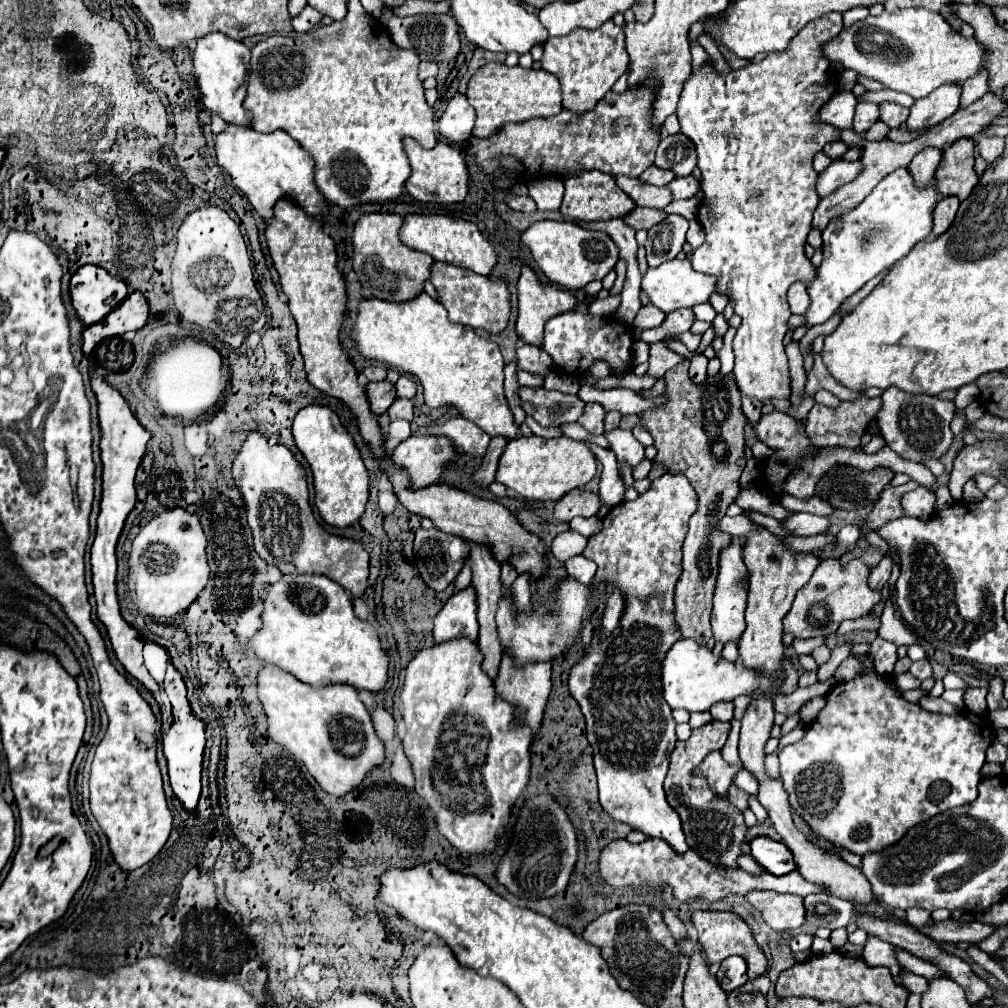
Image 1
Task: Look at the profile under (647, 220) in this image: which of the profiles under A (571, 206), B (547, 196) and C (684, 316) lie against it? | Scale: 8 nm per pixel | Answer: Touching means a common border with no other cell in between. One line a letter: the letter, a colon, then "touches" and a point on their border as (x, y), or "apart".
A: touches (627, 212)
B: apart
C: apart

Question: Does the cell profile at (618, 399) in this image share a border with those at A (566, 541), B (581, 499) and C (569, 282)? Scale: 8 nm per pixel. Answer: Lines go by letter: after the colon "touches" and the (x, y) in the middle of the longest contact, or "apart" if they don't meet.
A: apart
B: apart
C: apart

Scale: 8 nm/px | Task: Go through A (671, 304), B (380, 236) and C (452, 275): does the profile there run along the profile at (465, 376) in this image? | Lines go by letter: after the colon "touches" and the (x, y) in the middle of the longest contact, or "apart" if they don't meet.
A: apart
B: touches (393, 301)
C: touches (457, 322)

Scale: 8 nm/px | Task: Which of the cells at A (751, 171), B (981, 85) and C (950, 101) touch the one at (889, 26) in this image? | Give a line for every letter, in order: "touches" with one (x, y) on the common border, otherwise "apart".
A: touches (825, 42)
B: touches (972, 76)
C: touches (937, 87)

